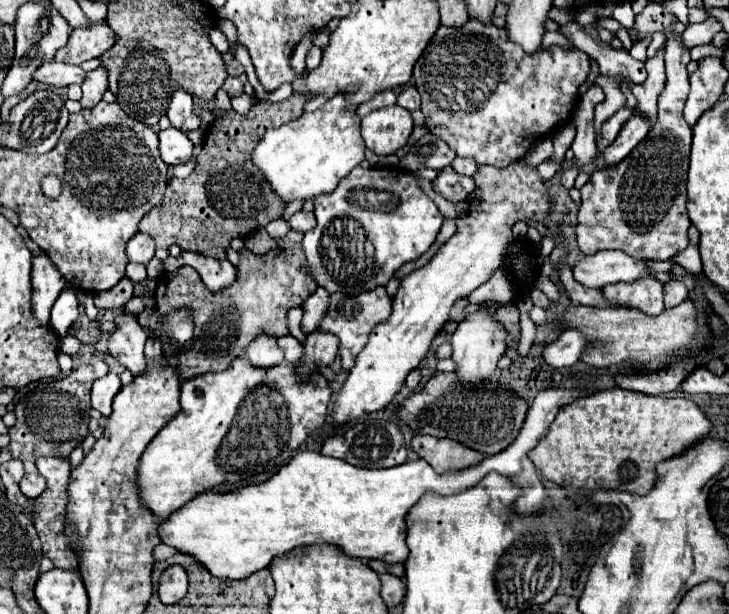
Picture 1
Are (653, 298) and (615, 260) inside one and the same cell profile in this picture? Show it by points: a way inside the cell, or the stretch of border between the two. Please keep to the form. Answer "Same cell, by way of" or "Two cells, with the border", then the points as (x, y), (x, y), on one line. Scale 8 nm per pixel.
Two cells, with the border (601, 290), (605, 285), (638, 281), (641, 280), (641, 277), (646, 276), (654, 277), (663, 284)

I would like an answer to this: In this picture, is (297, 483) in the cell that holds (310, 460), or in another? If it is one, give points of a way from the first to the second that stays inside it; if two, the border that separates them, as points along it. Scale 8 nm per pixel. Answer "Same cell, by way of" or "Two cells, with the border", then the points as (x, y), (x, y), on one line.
Same cell, by way of (297, 470)

